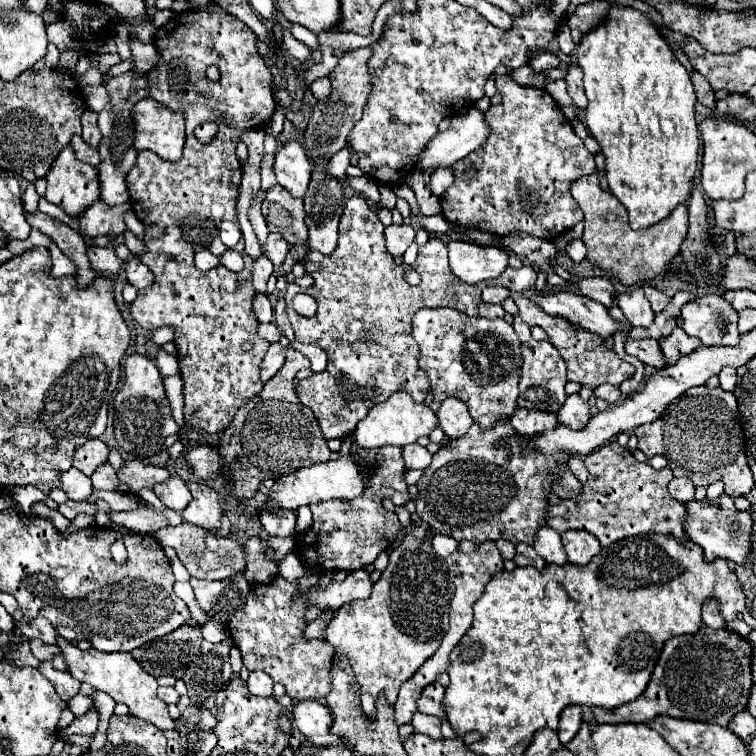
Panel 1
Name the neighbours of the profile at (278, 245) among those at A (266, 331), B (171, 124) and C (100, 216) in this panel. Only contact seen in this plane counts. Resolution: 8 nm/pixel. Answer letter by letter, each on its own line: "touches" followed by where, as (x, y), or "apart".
A: apart
B: apart
C: apart

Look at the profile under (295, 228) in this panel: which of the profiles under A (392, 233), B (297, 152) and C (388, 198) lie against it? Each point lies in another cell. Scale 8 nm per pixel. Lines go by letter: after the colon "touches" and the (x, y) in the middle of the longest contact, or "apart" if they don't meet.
A: apart
B: touches (288, 192)
C: apart

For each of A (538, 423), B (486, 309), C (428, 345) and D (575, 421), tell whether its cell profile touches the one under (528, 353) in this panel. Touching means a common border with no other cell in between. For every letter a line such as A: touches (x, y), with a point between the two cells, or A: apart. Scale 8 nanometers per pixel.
A: touches (537, 409)
B: apart
C: touches (519, 375)
D: touches (561, 405)

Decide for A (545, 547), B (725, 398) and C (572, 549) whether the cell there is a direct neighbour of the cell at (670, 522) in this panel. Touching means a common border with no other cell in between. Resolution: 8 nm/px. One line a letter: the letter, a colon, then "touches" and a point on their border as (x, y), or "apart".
A: touches (553, 529)
B: touches (671, 470)
C: touches (587, 532)

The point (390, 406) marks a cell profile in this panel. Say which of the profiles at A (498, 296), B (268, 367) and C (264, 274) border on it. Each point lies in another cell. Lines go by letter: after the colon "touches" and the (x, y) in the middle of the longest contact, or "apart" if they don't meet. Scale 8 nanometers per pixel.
A: apart
B: apart
C: apart

